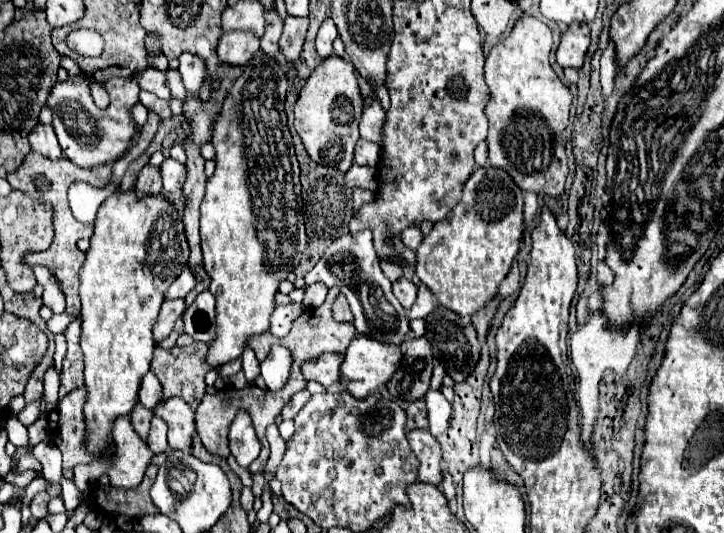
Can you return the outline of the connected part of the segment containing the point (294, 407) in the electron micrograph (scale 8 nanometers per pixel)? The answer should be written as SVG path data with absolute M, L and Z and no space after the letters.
M304 389L298 392L298 394L296 394L296 396L294 396L294 398L292 398L292 400L290 400L290 402L288 402L288 404L282 409L282 418L284 420L293 420L298 413L298 410L300 410L304 404L308 404L310 398L311 394L308 390Z

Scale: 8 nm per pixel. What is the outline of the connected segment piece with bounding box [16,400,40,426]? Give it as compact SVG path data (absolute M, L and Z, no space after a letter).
M36 400L36 402L30 404L30 406L26 406L16 418L18 418L24 426L30 426L30 424L34 424L34 422L38 420L38 416L40 416L40 400Z

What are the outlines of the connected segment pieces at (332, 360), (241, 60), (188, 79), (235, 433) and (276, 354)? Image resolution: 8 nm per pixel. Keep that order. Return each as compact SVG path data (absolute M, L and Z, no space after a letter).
M322 354L320 358L302 366L306 380L324 380L326 388L334 388L340 378L342 354Z
M228 32L218 42L218 58L228 66L244 66L260 50L260 38L250 32Z
M186 52L178 58L178 62L180 62L178 72L182 76L182 82L184 82L186 90L196 96L196 92L202 86L204 76L206 76L206 64L204 62L196 62L196 58L192 54L186 54Z
M240 410L236 420L232 422L230 426L230 450L232 450L232 456L236 458L236 462L240 466L250 466L250 462L258 456L260 452L260 442L258 442L258 436L254 432L254 426L252 426L252 420L248 416L248 412Z
M276 344L270 352L270 358L266 358L260 364L260 374L262 374L268 390L280 390L290 376L290 368L292 368L292 356L290 356L288 348Z

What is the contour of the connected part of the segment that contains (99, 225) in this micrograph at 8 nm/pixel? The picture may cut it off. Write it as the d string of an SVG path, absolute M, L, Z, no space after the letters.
M134 186L126 192L112 194L100 206L94 220L94 234L90 238L90 248L86 250L86 262L80 268L80 298L82 298L82 336L80 346L84 354L84 382L88 390L88 400L84 406L88 424L88 452L102 452L112 440L112 422L120 414L130 414L136 400L142 376L150 370L150 360L154 352L152 326L158 318L160 304L168 286L178 278L178 274L188 264L188 242L184 232L182 214L160 196L138 198Z

